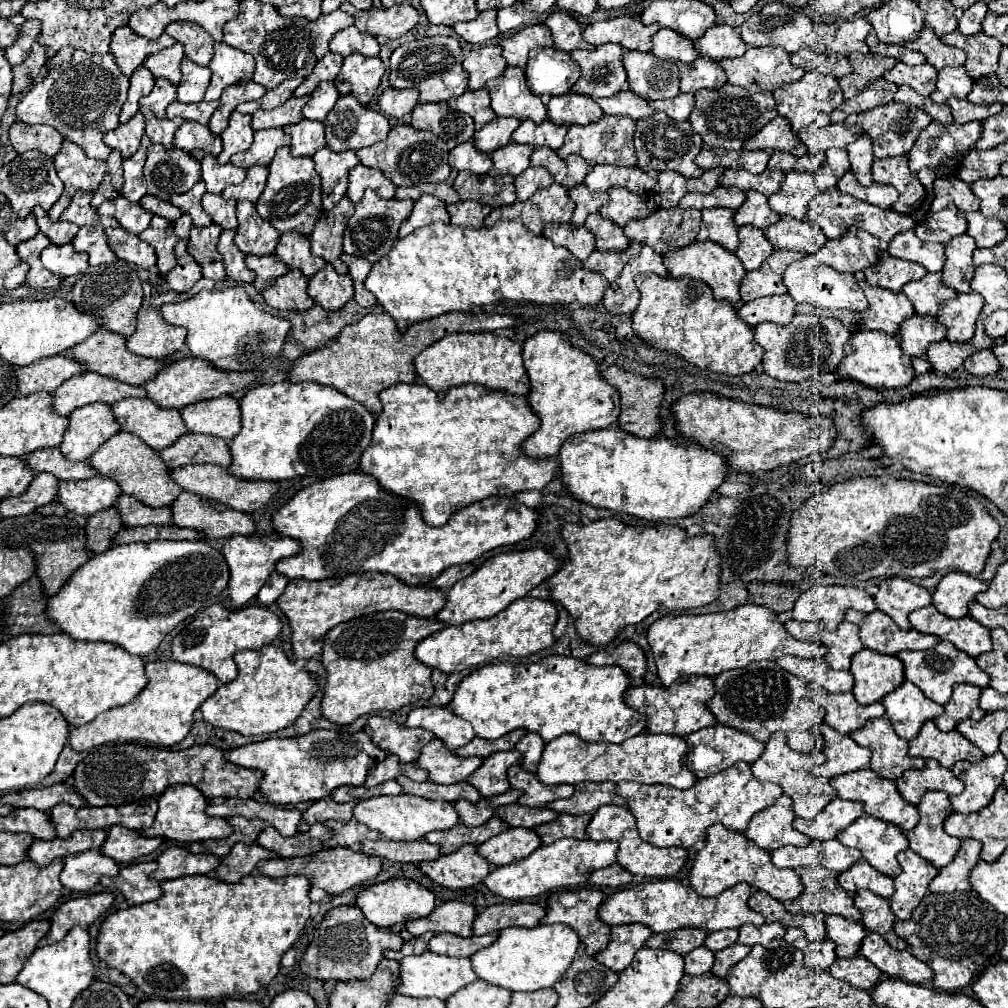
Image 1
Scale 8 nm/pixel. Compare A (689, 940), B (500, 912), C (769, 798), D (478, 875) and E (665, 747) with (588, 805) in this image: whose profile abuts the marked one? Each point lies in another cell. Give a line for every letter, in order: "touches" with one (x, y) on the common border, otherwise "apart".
A: apart
B: apart
C: touches (619, 795)
D: apart
E: touches (595, 781)

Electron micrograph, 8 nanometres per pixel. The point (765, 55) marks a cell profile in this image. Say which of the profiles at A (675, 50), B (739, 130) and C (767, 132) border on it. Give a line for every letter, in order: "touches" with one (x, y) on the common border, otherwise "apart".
A: apart
B: touches (748, 89)
C: apart

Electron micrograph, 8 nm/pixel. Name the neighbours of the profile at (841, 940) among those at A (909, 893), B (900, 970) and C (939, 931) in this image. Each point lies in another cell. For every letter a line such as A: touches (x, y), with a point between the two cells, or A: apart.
A: apart
B: touches (861, 941)
C: apart

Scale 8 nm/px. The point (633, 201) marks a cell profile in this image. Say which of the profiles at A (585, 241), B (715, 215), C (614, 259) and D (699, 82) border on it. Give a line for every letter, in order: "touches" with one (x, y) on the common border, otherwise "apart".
A: apart
B: apart
C: apart
D: apart

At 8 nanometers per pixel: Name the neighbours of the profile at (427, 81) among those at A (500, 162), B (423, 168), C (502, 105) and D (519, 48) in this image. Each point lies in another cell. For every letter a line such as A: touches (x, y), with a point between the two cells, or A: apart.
A: apart
B: apart
C: apart
D: apart

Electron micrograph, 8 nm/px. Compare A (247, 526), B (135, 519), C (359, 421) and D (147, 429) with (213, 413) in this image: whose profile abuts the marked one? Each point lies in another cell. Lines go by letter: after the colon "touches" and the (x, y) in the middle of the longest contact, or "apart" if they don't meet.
A: apart
B: apart
C: touches (240, 421)
D: touches (183, 420)

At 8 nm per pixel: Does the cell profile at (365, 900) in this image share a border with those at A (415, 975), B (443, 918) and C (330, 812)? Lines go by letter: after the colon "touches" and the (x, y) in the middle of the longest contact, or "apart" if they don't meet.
A: apart
B: touches (425, 916)
C: apart

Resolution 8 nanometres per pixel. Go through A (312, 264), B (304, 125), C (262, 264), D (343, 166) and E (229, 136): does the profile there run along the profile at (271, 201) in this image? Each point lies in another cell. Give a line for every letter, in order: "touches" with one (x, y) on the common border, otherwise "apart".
A: touches (295, 231)
B: touches (297, 155)
C: apart
D: touches (320, 181)
E: apart

